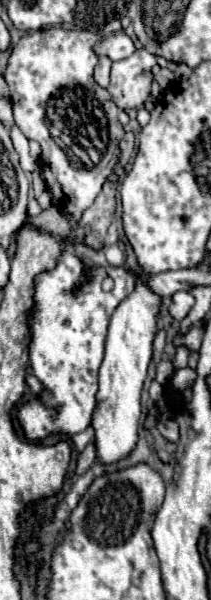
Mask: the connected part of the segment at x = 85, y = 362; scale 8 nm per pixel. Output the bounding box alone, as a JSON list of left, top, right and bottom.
[16,245,136,441]

